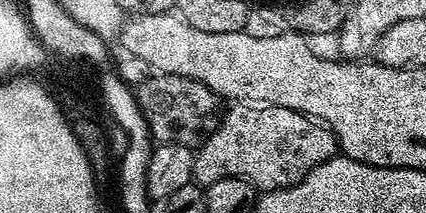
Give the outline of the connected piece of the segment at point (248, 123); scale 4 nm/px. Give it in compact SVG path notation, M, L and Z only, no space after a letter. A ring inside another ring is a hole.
M234 105L194 151L193 182L209 185L221 179L243 179L259 192L290 187L310 170L334 158L339 150L329 127L292 109L269 105Z

